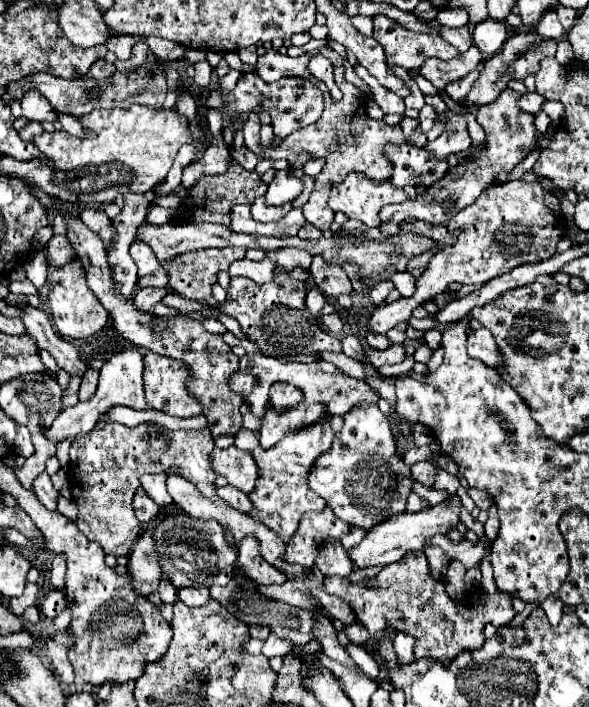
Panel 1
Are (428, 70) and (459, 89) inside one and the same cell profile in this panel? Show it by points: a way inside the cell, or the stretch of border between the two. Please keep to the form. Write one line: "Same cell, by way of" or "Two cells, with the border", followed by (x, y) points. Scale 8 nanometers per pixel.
Two cells, with the border (444, 90), (446, 85), (463, 79), (472, 71), (475, 71), (480, 66), (480, 63), (484, 62)

